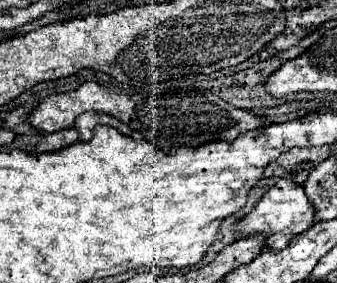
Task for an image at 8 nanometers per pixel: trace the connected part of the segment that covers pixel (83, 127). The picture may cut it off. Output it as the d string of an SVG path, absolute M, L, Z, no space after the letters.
M84 112L76 118L76 128L80 132L80 140L90 140L92 138L92 130L98 124L110 124L116 126L116 118L108 116L108 114L100 114L100 112Z

